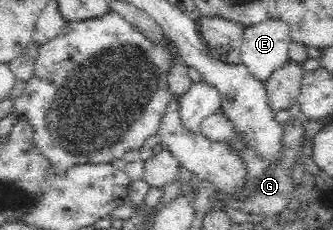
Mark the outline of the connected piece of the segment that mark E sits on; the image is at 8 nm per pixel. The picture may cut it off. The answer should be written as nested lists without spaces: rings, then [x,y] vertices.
[[[267,19],[259,24],[245,27],[242,34],[241,60],[253,78],[265,82],[276,68],[289,62],[290,58],[287,57],[287,51],[292,41],[291,31],[291,25],[279,19]]]

